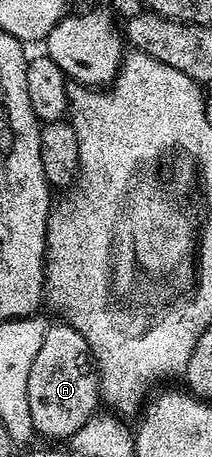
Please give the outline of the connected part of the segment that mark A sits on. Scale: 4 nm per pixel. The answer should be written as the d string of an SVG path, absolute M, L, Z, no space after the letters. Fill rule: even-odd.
M65 322L51 323L44 334L44 343L32 362L32 370L28 374L28 410L32 410L32 426L39 437L47 436L50 440L69 441L77 437L78 432L88 422L88 418L96 415L100 408L100 389L98 386L98 370L90 353L88 340Z

